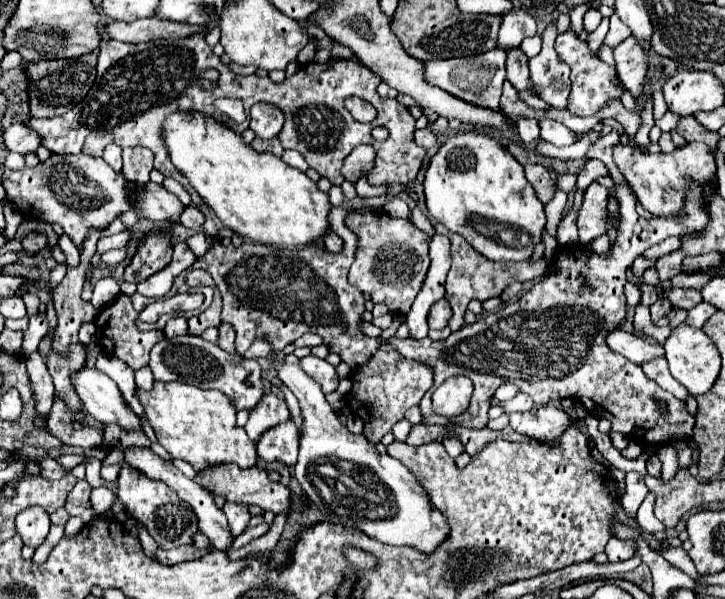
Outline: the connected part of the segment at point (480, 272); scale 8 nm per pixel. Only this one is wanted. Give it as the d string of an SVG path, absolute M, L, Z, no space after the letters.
M435 224L435 232L437 234L445 234L449 236L451 240L451 258L453 258L453 264L451 264L451 270L447 274L447 302L451 304L453 308L453 318L449 320L449 328L451 330L459 330L463 326L463 316L465 316L465 310L469 306L471 300L489 300L489 298L497 298L501 296L501 292L515 282L529 282L529 280L535 280L535 278L541 278L545 274L545 268L547 268L547 262L545 258L541 260L535 260L535 262L491 262L487 258L483 258L479 252L475 252L459 234L447 230L443 224Z

